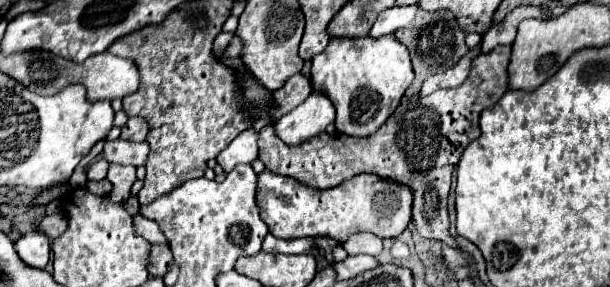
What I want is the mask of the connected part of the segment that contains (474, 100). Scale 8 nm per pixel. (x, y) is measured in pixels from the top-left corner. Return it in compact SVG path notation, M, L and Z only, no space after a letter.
M497 46L489 54L481 52L475 56L475 60L471 60L471 72L463 86L437 90L431 96L417 98L417 102L403 100L391 118L367 138L355 138L341 132L323 132L301 146L287 146L275 136L273 126L265 126L259 132L259 158L263 160L265 170L295 178L305 186L321 190L333 188L361 172L373 172L381 178L401 182L413 192L413 222L419 234L423 238L441 240L443 244L457 248L455 240L449 236L447 216L451 174L465 146L481 136L481 112L493 108L509 90L509 58L509 46Z

